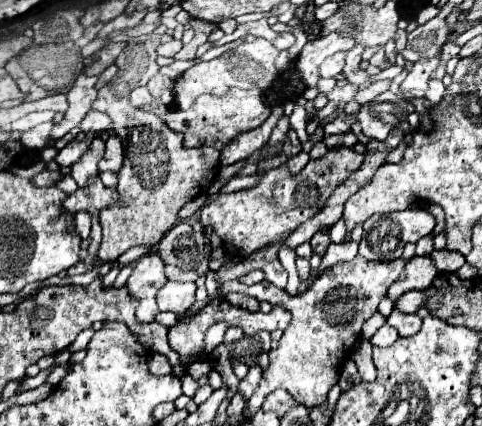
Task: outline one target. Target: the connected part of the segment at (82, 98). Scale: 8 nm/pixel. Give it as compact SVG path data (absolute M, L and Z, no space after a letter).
M80 74L76 78L74 86L66 94L70 106L68 106L62 122L56 122L50 132L52 140L62 138L64 134L68 134L72 128L76 128L84 120L86 112L92 108L92 102L96 100L96 82L98 82L98 78L84 76L84 74Z

